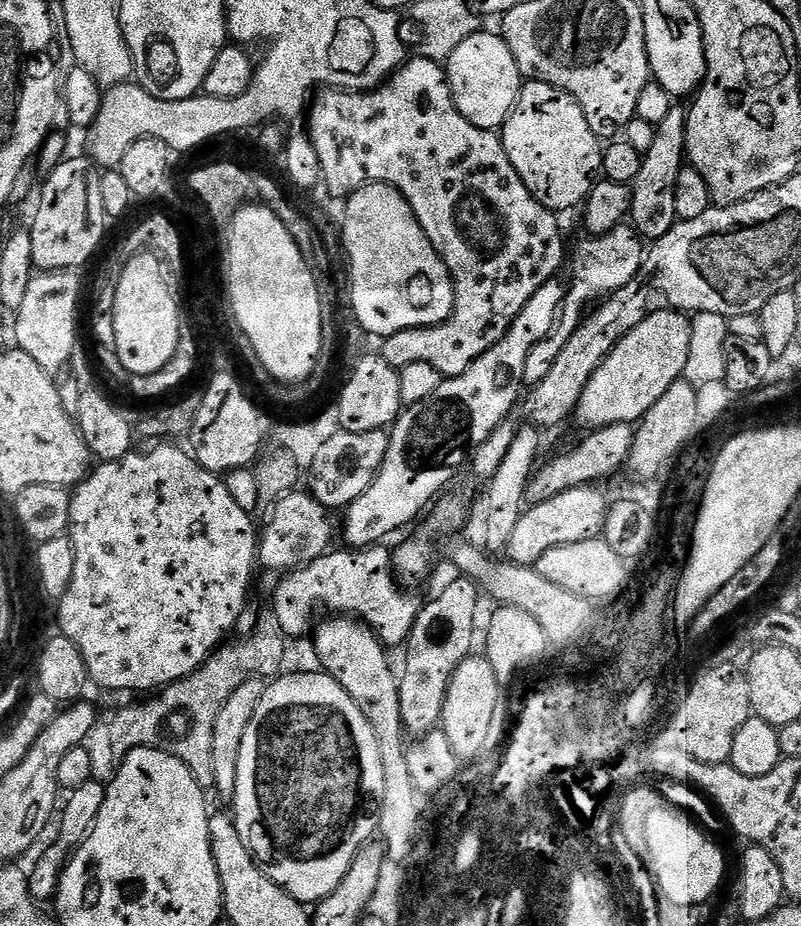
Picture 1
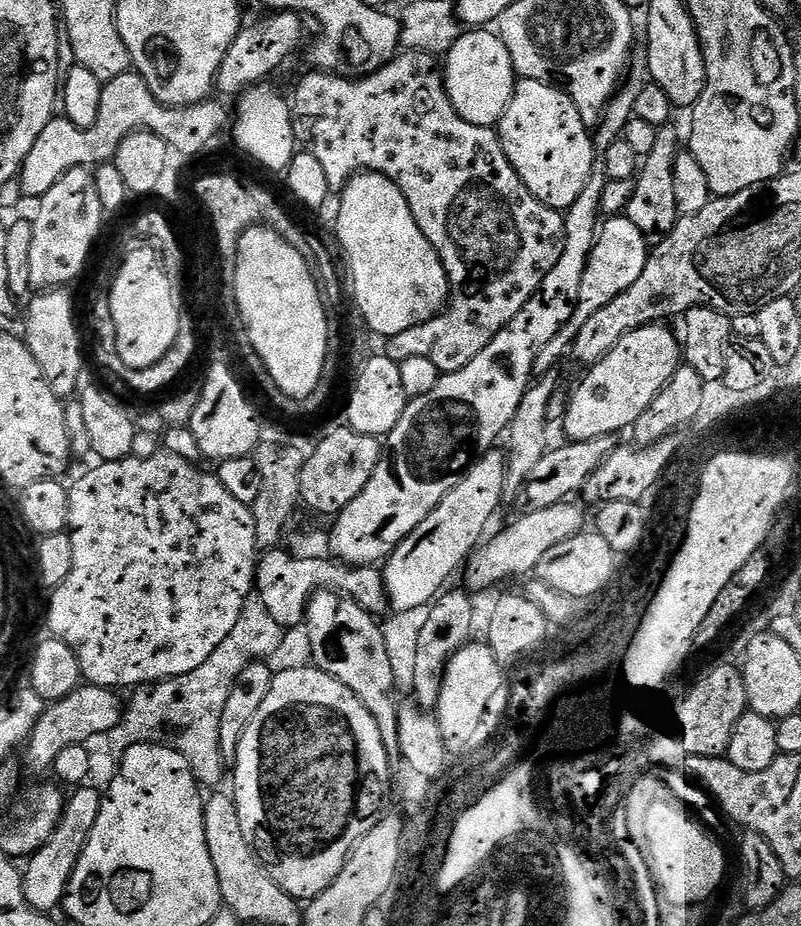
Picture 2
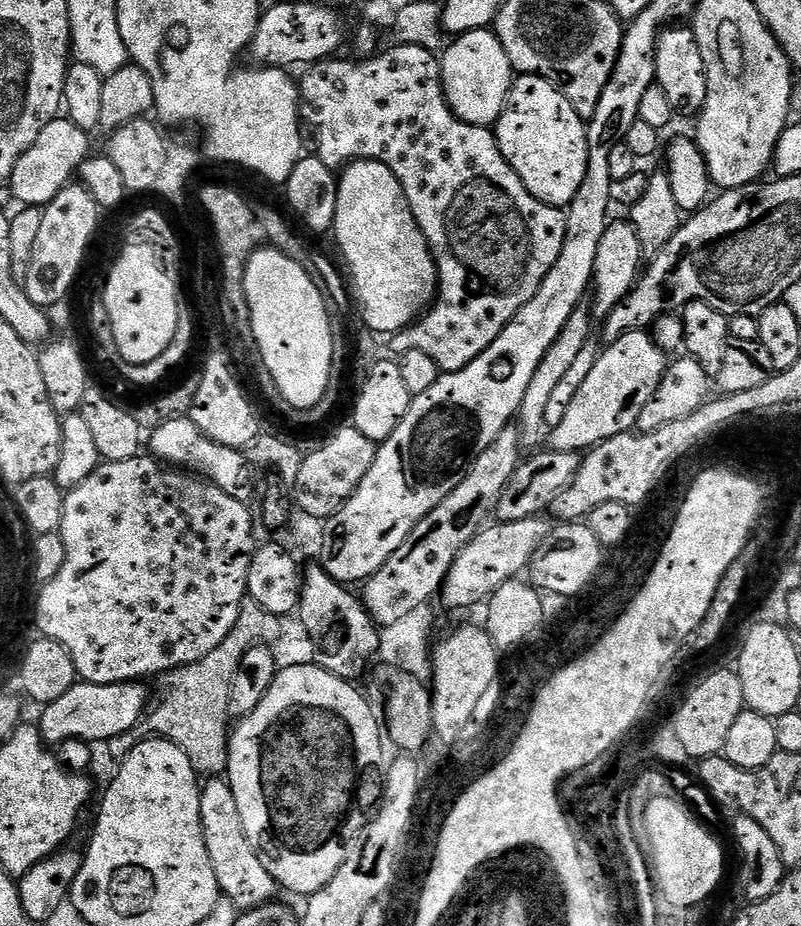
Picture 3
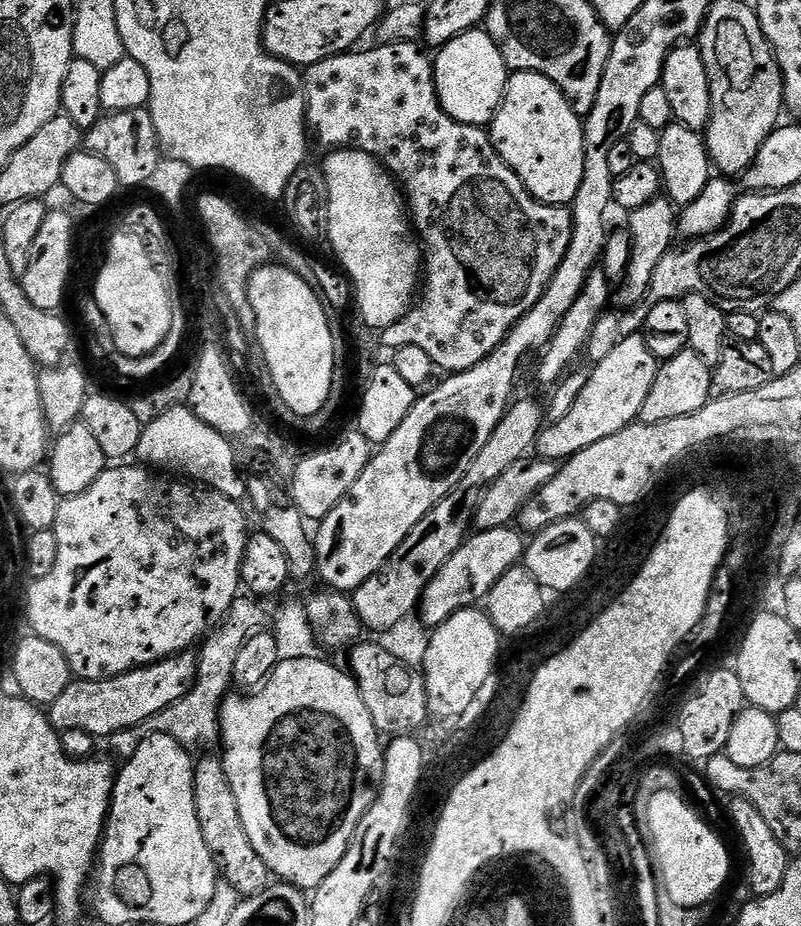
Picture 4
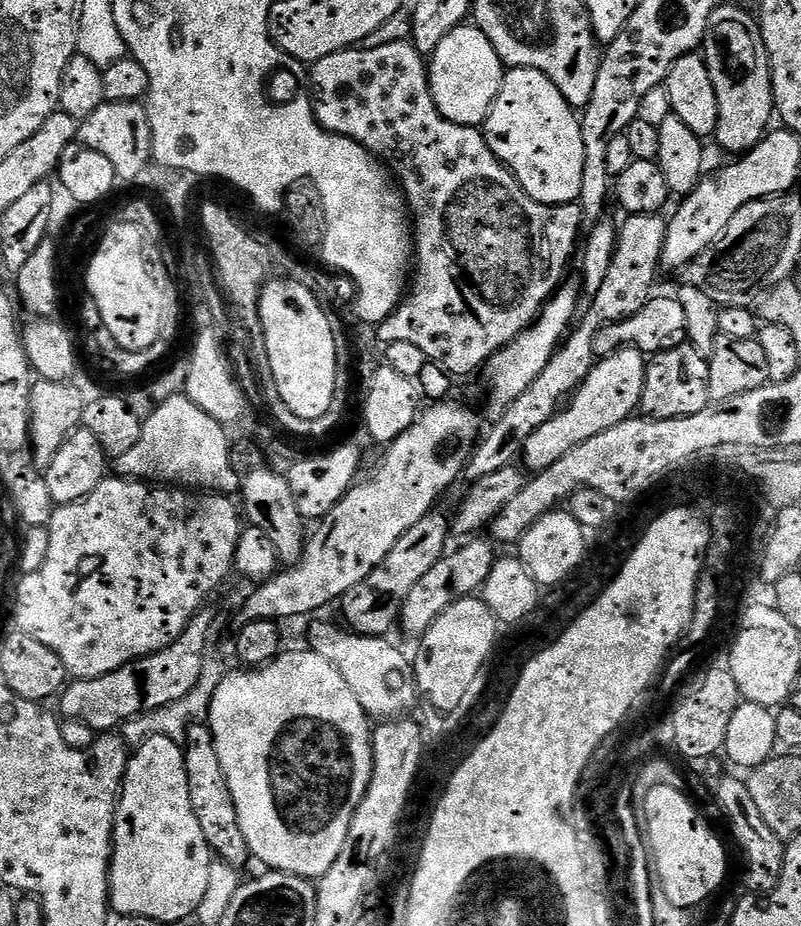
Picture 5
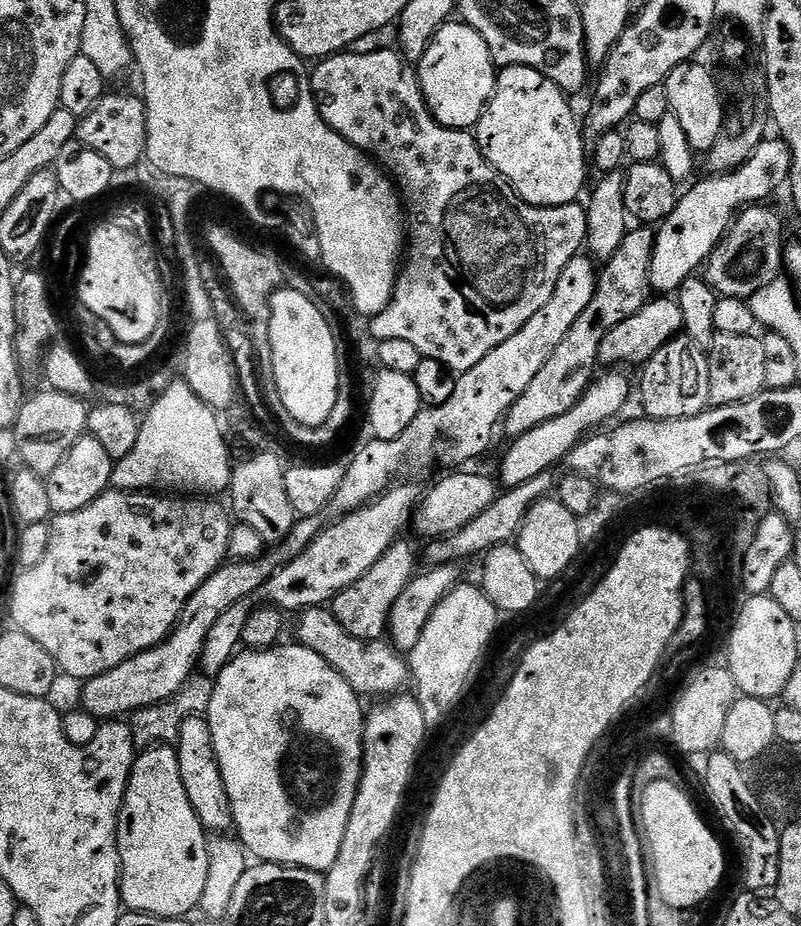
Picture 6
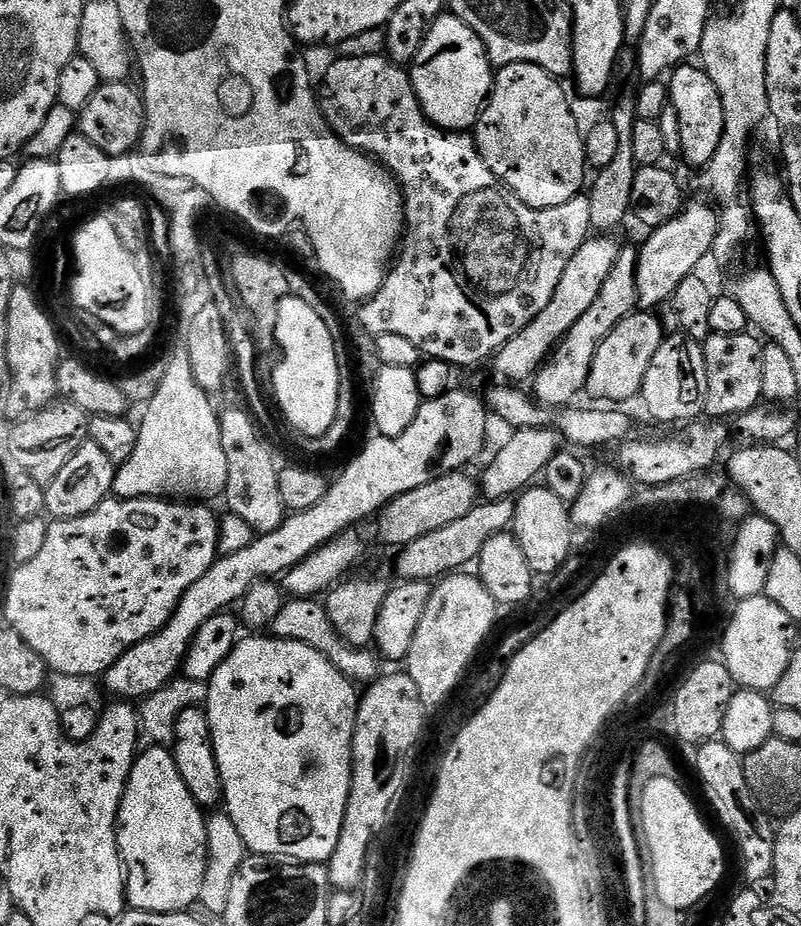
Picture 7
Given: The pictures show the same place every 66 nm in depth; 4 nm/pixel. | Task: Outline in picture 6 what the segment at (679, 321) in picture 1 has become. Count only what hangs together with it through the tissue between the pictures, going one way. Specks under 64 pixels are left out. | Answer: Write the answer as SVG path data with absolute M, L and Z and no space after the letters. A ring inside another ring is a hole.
M608 370L584 392L584 397L564 416L542 422L542 426L534 426L534 430L526 430L526 434L515 437L512 444L504 452L504 461L500 464L498 480L505 489L522 486L522 482L530 482L530 478L538 478L538 474L552 472L555 464L563 465L571 456L576 445L585 439L599 424L612 420L628 404L628 395L633 395L634 388L628 385L626 377ZM604 376L604 377L603 377ZM592 428L592 429L591 429ZM504 483L504 484L503 484Z

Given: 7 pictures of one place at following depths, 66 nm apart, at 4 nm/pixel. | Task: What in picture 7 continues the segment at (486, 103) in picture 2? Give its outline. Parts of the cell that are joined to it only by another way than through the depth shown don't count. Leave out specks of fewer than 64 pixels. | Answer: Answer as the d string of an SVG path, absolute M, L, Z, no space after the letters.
M451 14L436 19L434 26L430 26L430 30L424 35L422 50L418 50L418 54L411 62L410 75L414 94L433 124L449 132L475 129L476 121L480 119L480 111L483 110L492 91L494 69L492 63L488 61L488 52L484 49L484 44L478 38L478 34L474 34L470 26L466 26L466 22Z

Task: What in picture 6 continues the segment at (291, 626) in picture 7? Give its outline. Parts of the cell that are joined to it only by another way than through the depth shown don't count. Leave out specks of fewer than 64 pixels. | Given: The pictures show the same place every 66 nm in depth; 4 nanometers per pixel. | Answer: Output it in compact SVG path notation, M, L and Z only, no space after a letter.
M331 607L305 608L295 617L295 643L306 646L318 654L335 672L342 674L357 696L387 698L405 691L404 683L410 680L410 664L401 653L392 647L387 639L363 640L346 634L342 622L334 618Z

